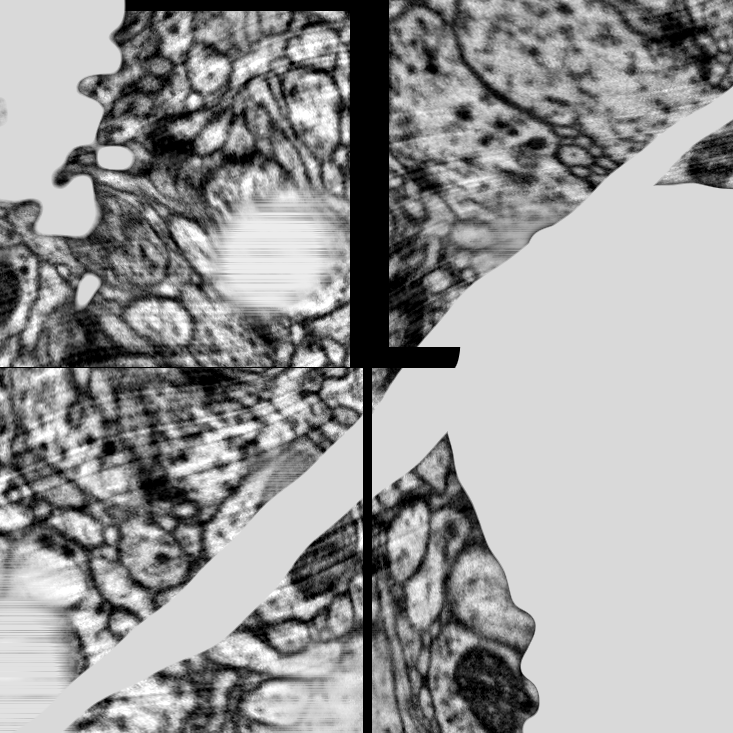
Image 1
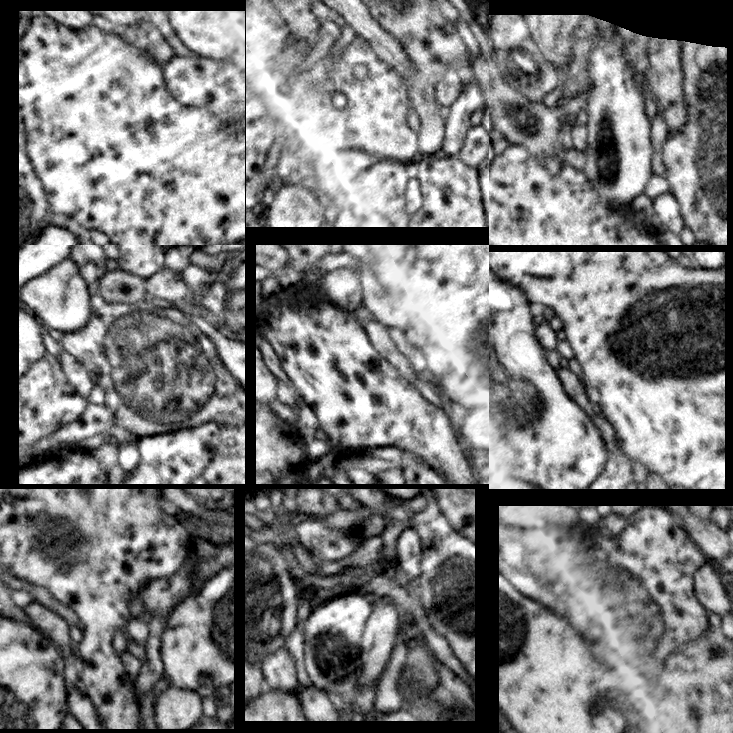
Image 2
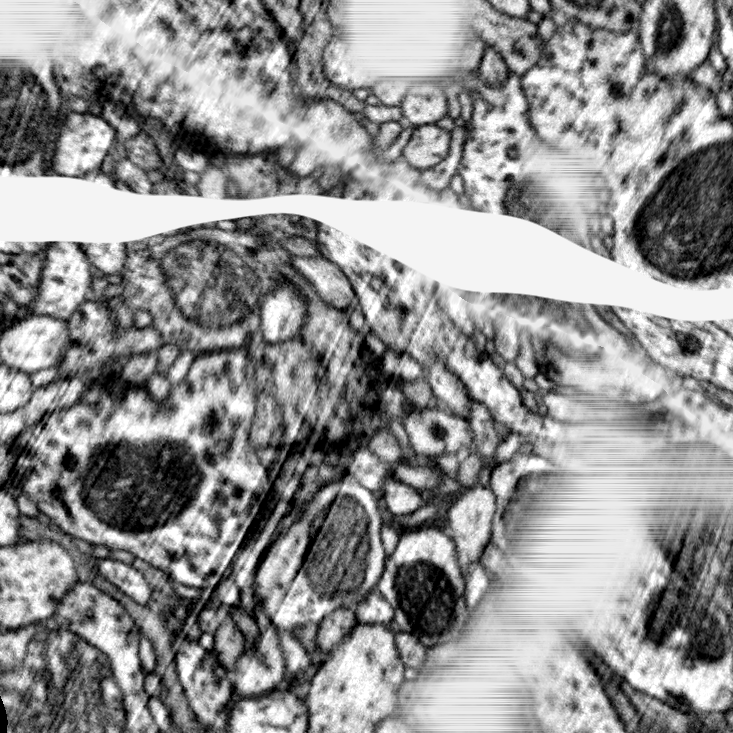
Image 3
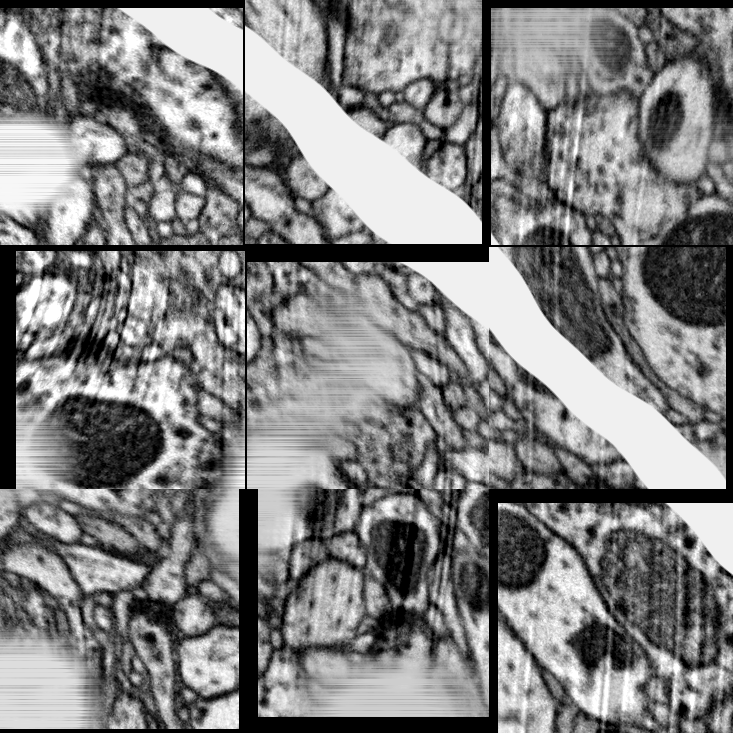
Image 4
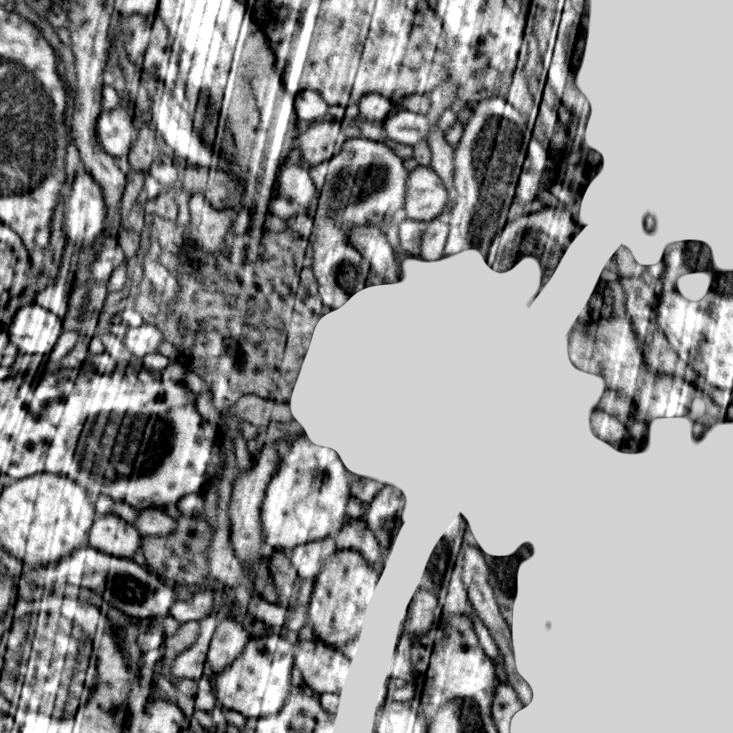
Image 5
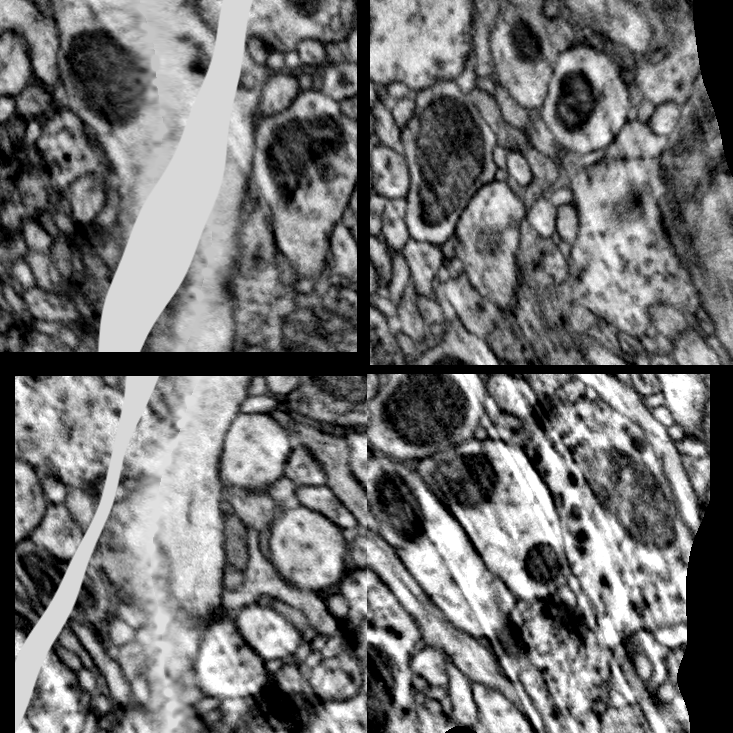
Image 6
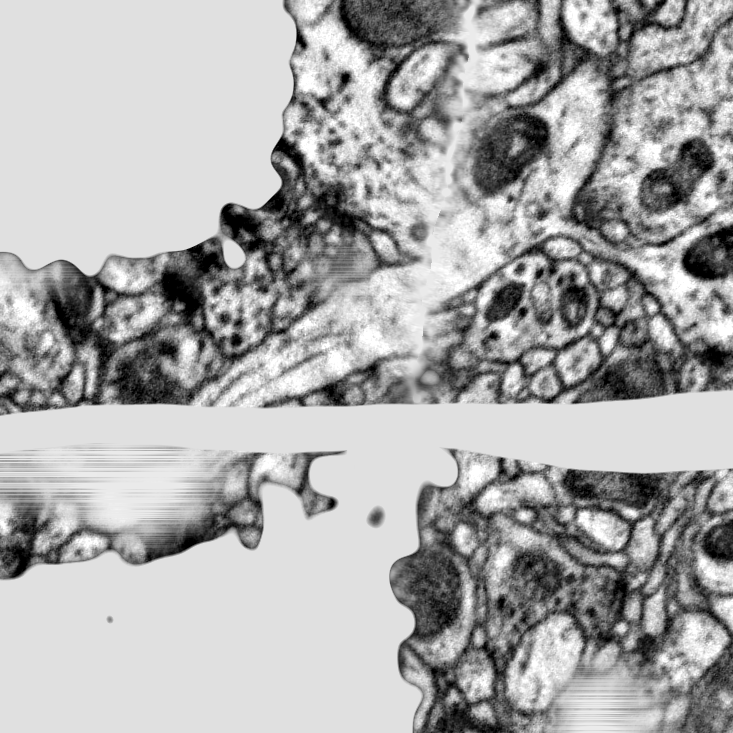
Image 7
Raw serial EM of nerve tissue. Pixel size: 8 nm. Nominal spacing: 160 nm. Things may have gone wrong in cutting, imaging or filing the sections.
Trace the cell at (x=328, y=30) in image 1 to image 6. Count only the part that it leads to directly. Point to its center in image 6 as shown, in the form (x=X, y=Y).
(x=343, y=81)

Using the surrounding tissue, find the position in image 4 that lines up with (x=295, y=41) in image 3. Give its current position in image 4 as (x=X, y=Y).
(x=342, y=44)

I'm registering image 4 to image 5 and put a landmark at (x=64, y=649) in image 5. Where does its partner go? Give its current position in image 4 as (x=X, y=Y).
(x=26, y=613)

